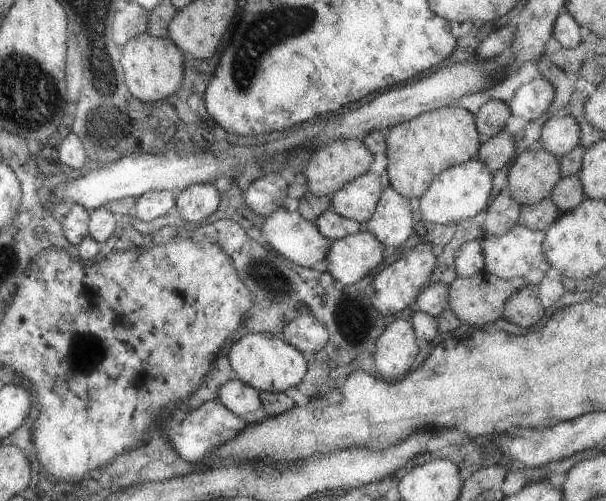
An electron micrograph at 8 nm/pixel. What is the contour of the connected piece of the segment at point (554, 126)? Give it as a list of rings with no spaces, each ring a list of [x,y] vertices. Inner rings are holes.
[[[560,112],[543,123],[536,147],[558,158],[569,153],[578,143],[579,125],[577,121],[564,112]]]

